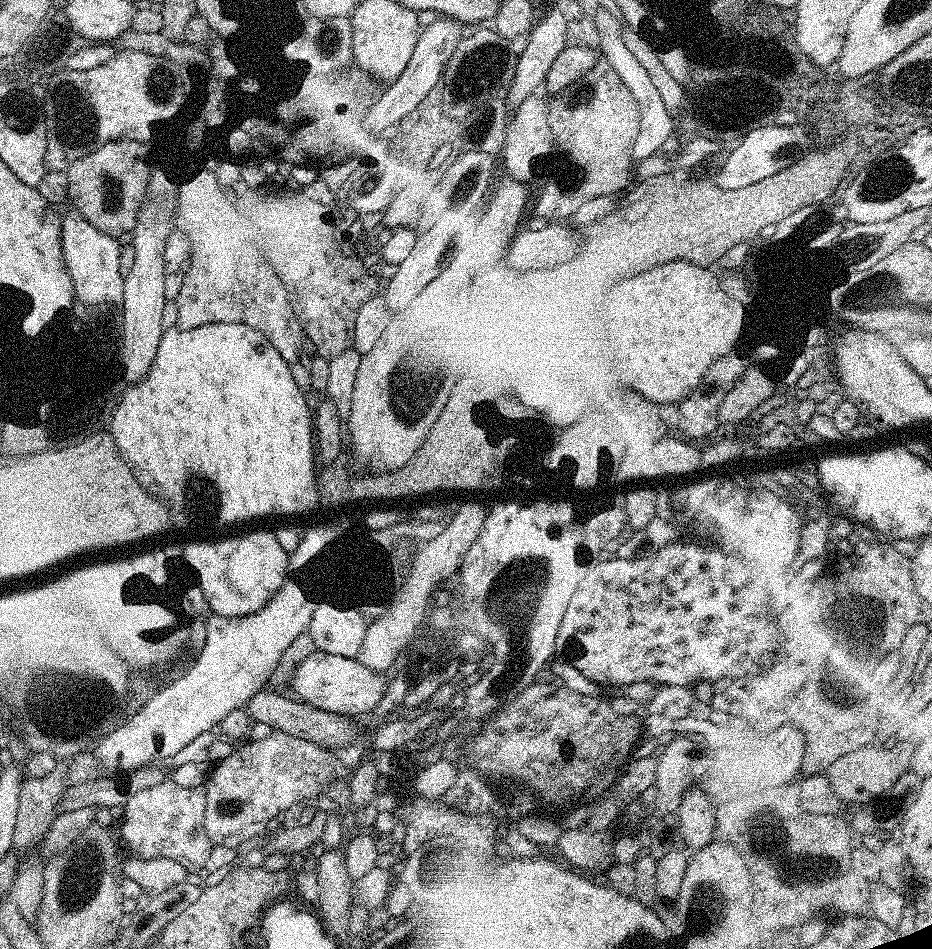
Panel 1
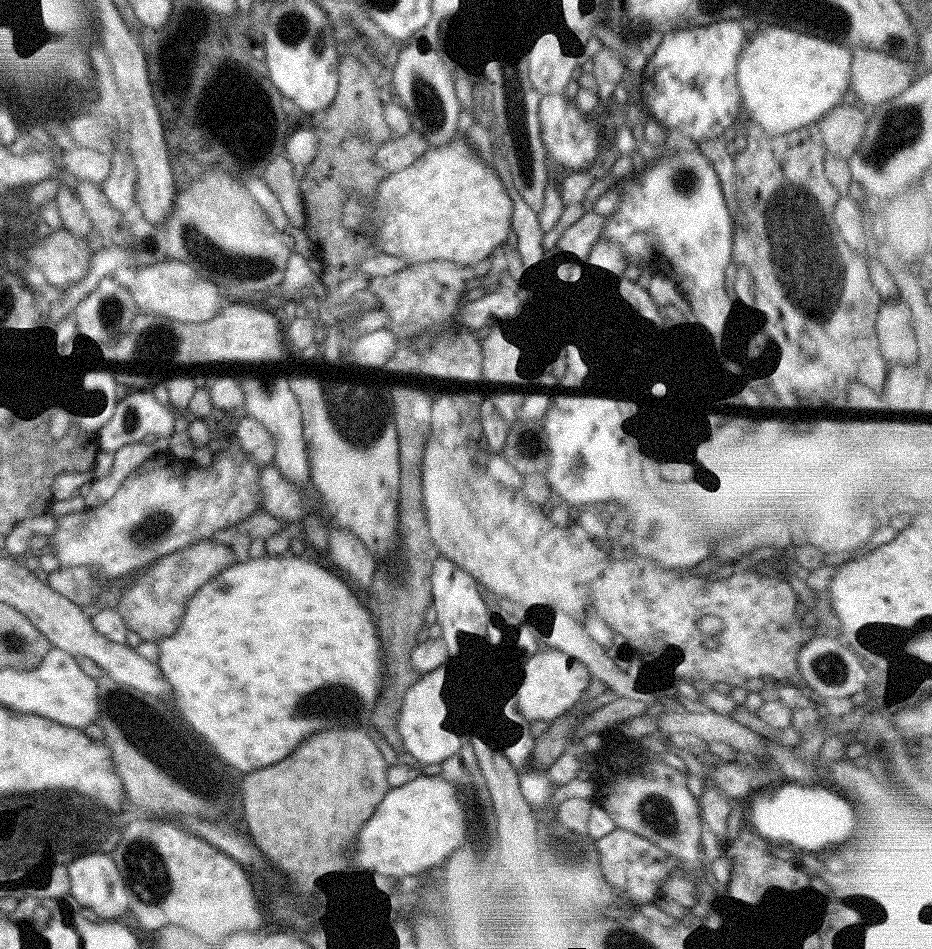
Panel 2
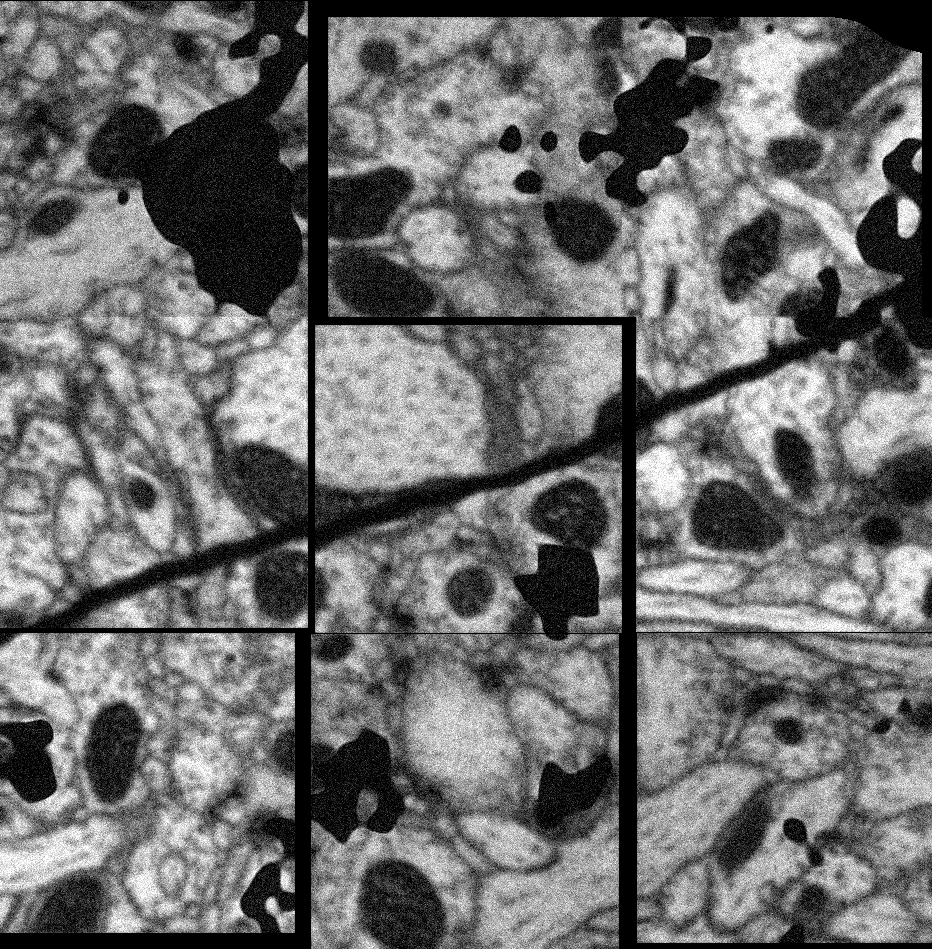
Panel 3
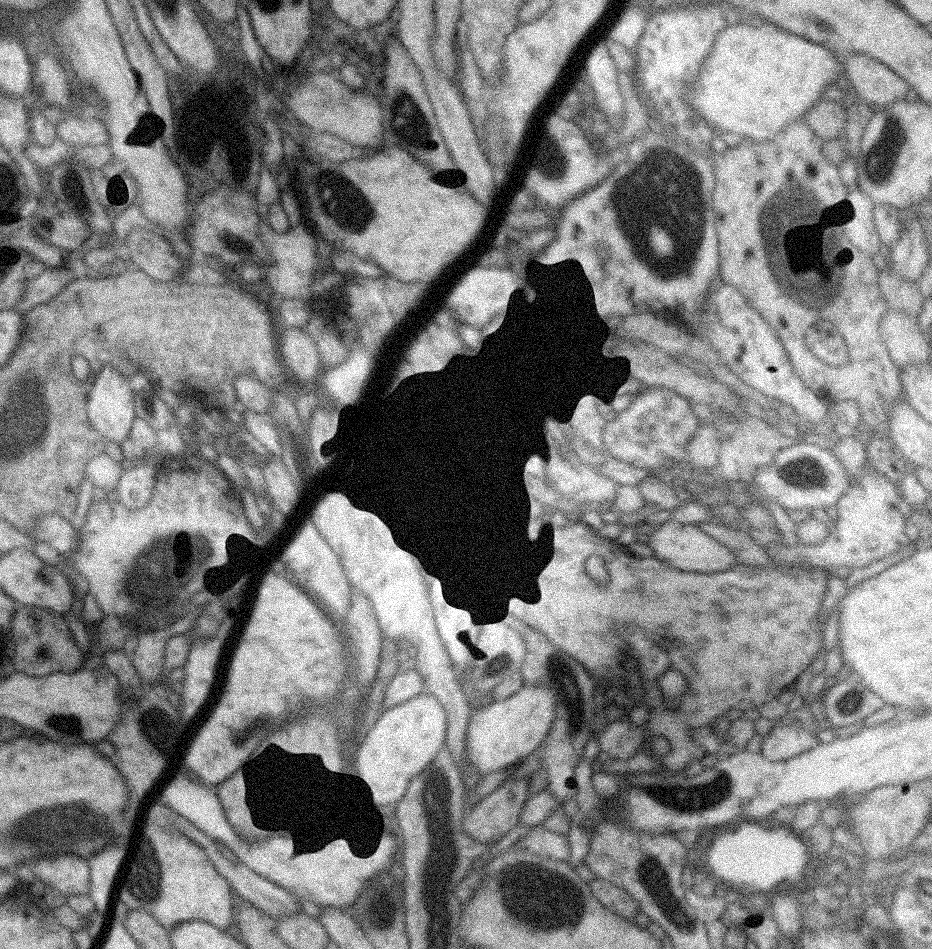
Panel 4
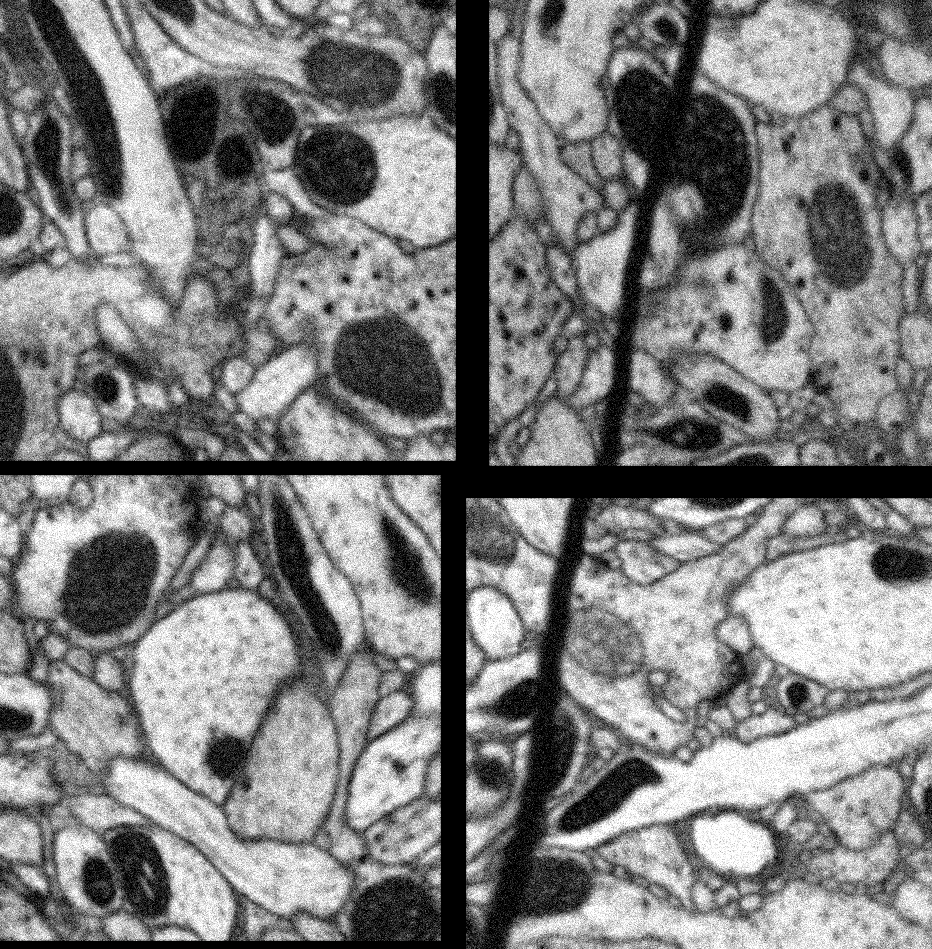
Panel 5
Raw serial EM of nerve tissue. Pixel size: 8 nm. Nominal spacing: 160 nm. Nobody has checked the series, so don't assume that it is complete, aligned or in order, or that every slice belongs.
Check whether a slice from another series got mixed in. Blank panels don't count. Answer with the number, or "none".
3

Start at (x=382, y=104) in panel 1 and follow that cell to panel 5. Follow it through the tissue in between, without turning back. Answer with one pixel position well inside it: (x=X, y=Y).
(x=76, y=411)

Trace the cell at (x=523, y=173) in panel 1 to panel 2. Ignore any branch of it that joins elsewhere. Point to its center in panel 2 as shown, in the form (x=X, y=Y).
(x=170, y=289)

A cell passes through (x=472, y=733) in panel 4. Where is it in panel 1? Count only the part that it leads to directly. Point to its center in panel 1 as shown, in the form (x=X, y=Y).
(x=345, y=686)

